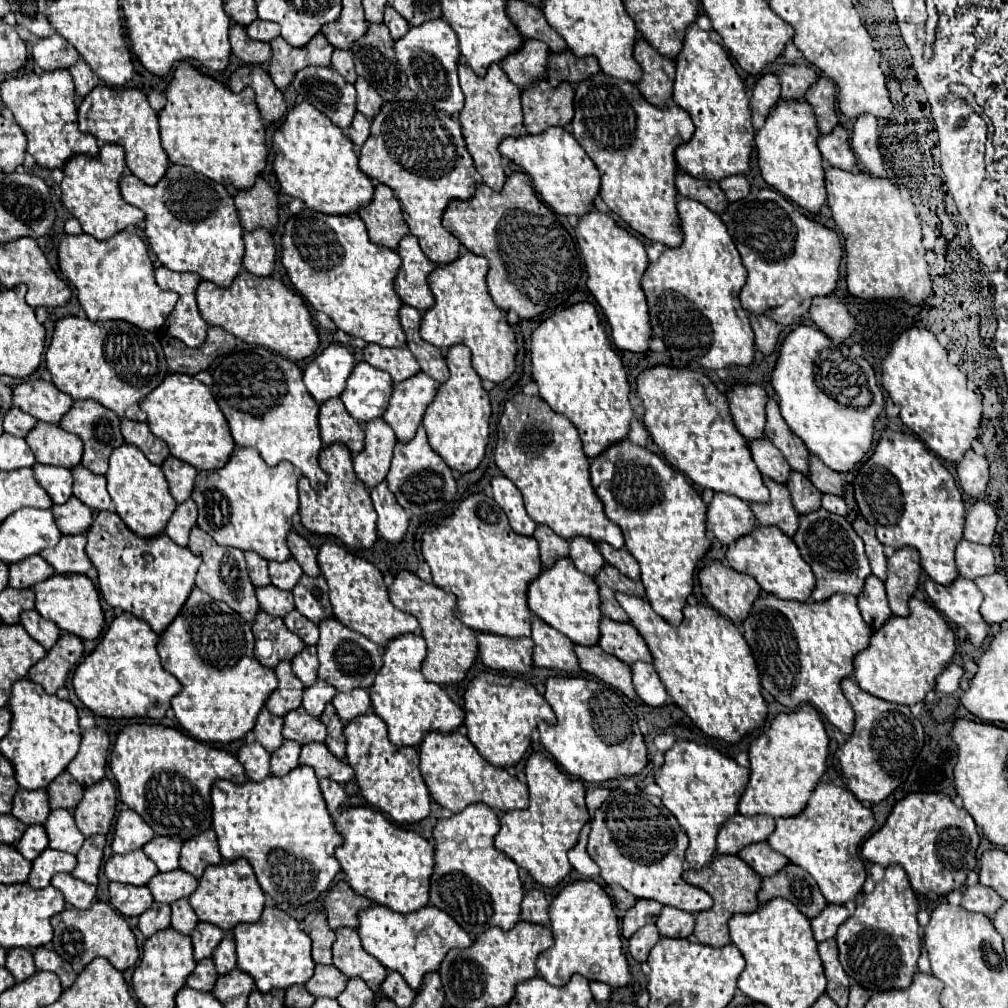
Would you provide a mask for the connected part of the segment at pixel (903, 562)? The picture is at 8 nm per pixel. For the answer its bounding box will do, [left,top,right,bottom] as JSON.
[885,548,921,616]

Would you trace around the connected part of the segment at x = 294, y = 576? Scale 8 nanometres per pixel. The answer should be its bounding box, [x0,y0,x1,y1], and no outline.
[269,558,303,590]

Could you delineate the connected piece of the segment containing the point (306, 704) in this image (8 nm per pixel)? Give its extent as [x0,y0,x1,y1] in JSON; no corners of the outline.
[303,680,337,716]

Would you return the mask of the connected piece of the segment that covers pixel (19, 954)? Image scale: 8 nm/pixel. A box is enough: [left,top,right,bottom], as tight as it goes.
[5,948,37,982]

